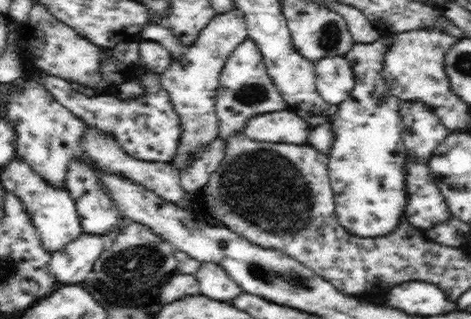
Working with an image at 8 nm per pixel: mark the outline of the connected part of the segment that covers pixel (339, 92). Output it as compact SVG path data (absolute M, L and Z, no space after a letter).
M328 56L315 62L315 86L323 100L338 105L351 96L355 77L345 56Z

